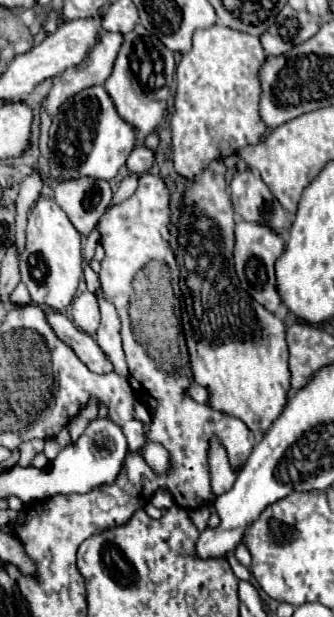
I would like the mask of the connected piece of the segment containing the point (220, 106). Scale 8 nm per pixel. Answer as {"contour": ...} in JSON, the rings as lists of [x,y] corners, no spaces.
{"contour":[[[215,24],[213,28],[197,30],[193,36],[191,52],[183,54],[177,64],[177,94],[175,94],[175,114],[171,118],[171,146],[175,172],[187,180],[201,174],[213,160],[223,160],[237,154],[247,144],[259,144],[267,132],[265,122],[259,116],[261,100],[261,66],[265,62],[265,50],[259,38],[245,32],[233,32],[231,28]]]}

